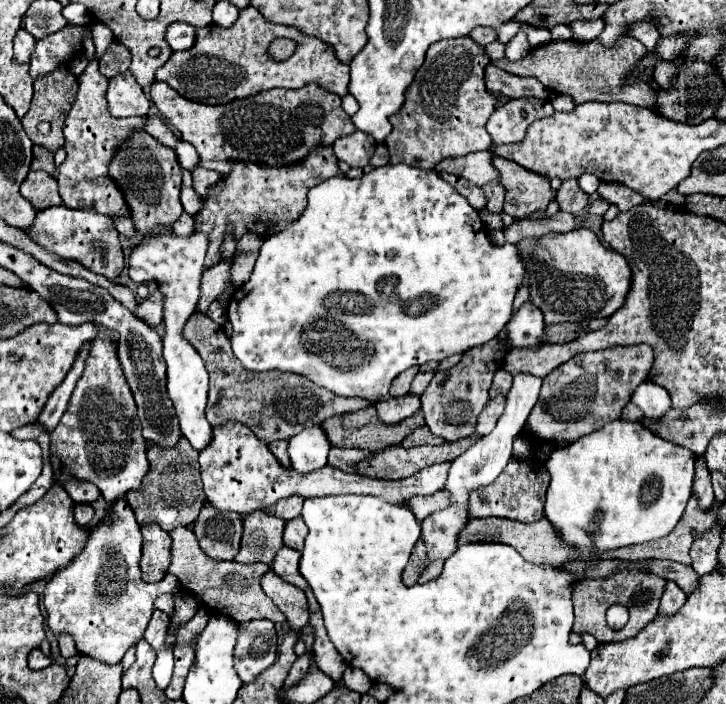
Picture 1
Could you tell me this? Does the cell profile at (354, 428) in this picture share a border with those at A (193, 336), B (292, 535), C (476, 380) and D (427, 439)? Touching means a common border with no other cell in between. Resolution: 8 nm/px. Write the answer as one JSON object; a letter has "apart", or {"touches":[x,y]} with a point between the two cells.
{"A":{"touches":[348,413]},"B":"apart","C":{"touches":[424,415]},"D":{"touches":[411,433]}}

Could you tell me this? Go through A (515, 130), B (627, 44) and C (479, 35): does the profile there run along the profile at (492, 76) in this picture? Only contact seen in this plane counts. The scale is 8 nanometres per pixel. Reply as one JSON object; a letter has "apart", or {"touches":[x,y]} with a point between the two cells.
{"A":{"touches":[530,96]},"B":{"touches":[522,76]},"C":"apart"}

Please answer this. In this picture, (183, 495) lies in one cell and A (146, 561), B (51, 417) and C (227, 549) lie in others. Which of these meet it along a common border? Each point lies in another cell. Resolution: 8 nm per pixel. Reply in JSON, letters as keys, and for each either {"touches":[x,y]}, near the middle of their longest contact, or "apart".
{"A":{"touches":[158,524]},"B":"apart","C":{"touches":[199,514]}}

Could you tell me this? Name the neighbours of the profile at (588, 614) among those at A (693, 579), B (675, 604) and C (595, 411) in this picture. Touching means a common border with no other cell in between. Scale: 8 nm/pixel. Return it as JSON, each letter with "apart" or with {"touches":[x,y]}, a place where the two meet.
{"A":{"touches":[655,573]},"B":{"touches":[661,597]},"C":"apart"}

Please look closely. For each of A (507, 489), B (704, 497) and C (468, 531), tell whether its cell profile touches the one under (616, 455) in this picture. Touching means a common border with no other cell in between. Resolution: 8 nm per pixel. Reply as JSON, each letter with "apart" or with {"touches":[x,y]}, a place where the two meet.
{"A":{"touches":[547,487]},"B":{"touches":[693,476]},"C":{"touches":[560,537]}}

